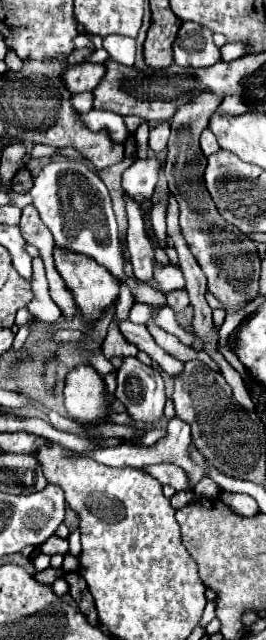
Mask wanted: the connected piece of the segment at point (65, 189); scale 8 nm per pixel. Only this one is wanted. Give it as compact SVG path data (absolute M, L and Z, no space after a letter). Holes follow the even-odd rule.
M66 159L64 162L50 162L49 165L45 165L41 169L41 173L35 177L35 185L33 189L29 191L33 195L33 205L35 209L39 211L43 223L49 227L49 231L53 233L55 237L55 243L59 249L65 249L65 251L71 251L71 253L81 253L81 255L87 255L91 257L93 261L97 261L99 265L103 265L113 277L121 279L127 283L127 287L131 289L133 293L133 299L135 299L135 293L137 293L137 283L135 279L127 277L125 271L123 271L123 253L121 253L121 247L119 247L119 233L117 233L117 221L115 221L115 213L111 209L111 199L109 199L109 191L105 187L105 183L99 179L99 175L95 173L95 169L89 167L87 161L83 159L70 160ZM79 189L97 189L97 195L79 195Z

